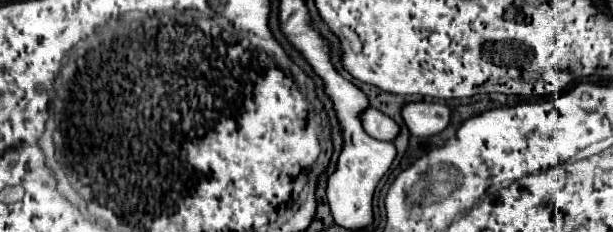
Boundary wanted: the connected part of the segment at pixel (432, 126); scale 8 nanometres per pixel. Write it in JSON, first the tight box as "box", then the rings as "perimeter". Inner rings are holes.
{"box":[403,103,451,137],"perimeter":[[[409,103],[403,107],[403,119],[413,135],[429,137],[441,133],[449,121],[451,111],[443,103]]]}

